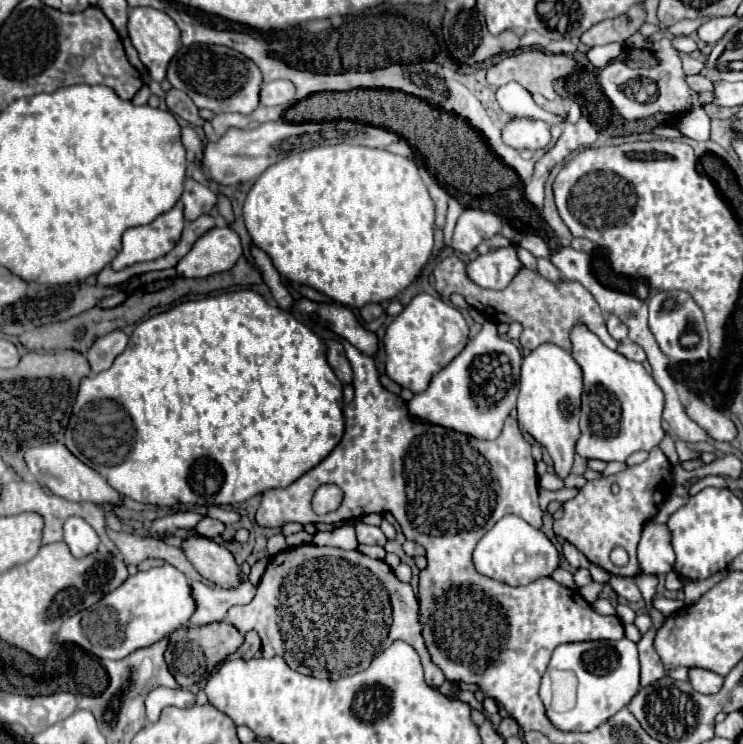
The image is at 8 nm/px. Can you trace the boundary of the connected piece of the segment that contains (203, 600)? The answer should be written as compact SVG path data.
M247 580L239 588L217 588L207 586L203 582L191 582L193 600L197 602L197 610L193 612L191 626L203 626L211 622L221 622L227 610L235 604L249 604L255 594L255 586Z

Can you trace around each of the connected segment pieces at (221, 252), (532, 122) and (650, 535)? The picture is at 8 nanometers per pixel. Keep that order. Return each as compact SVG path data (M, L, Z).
M229 226L207 230L193 248L179 260L177 276L205 278L209 274L225 272L241 258L241 240Z
M511 118L503 130L501 130L501 138L507 146L517 148L517 150L537 150L549 144L551 134L549 134L549 126L541 120L535 118Z
M649 522L641 534L637 548L641 574L667 574L673 570L675 554L671 548L671 536L665 524Z

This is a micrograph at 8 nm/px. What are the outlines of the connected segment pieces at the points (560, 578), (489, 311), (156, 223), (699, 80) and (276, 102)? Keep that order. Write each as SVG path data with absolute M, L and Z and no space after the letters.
M557 568L553 574L551 574L551 578L555 580L555 582L559 582L559 584L563 584L563 586L567 586L567 588L575 588L575 584L573 584L573 576L571 576L571 572L567 572L567 570L563 570L563 568Z
M455 254L443 258L435 266L433 276L435 276L435 290L439 292L441 298L449 298L451 294L461 294L469 302L469 306L473 306L477 312L481 312L491 322L499 322L499 324L519 322L523 326L523 334L519 342L525 350L535 350L543 342L553 342L565 348L567 352L571 352L569 334L573 326L579 326L579 324L587 326L593 334L597 334L607 348L615 350L619 344L617 340L609 336L605 328L603 312L599 310L595 298L579 282L573 282L573 280L549 282L547 278L541 278L541 274L537 274L535 270L529 270L523 266L505 290L499 290L499 292L485 290L467 278L465 262L459 260Z
M177 202L175 208L161 214L147 226L135 226L123 232L123 248L117 254L117 258L111 262L113 270L123 270L127 266L155 260L179 242L183 232L185 220L183 220L183 204Z
M701 74L685 76L685 80L687 80L687 84L689 84L695 92L711 92L711 90L713 90L713 86L709 84L709 80L707 80L705 76L701 76Z
M275 80L261 86L259 100L263 106L285 106L295 94L295 86L289 80Z

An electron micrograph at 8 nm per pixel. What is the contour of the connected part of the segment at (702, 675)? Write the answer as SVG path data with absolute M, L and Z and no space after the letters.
M691 668L689 680L691 680L693 688L701 694L717 694L723 686L723 676L709 672L709 670L701 670L701 668Z

